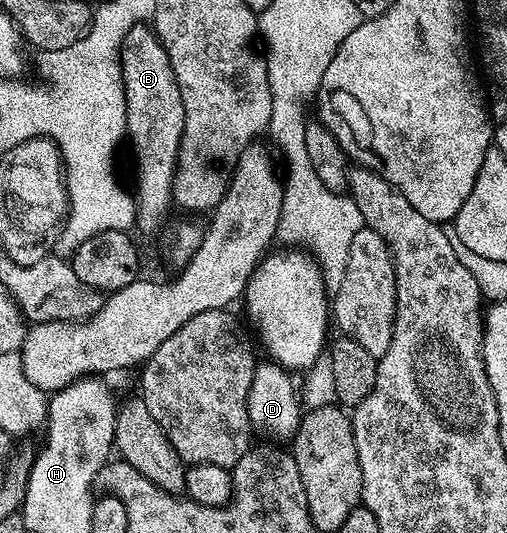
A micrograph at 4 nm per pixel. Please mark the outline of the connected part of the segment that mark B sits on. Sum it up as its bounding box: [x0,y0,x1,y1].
[120,24,184,233]

